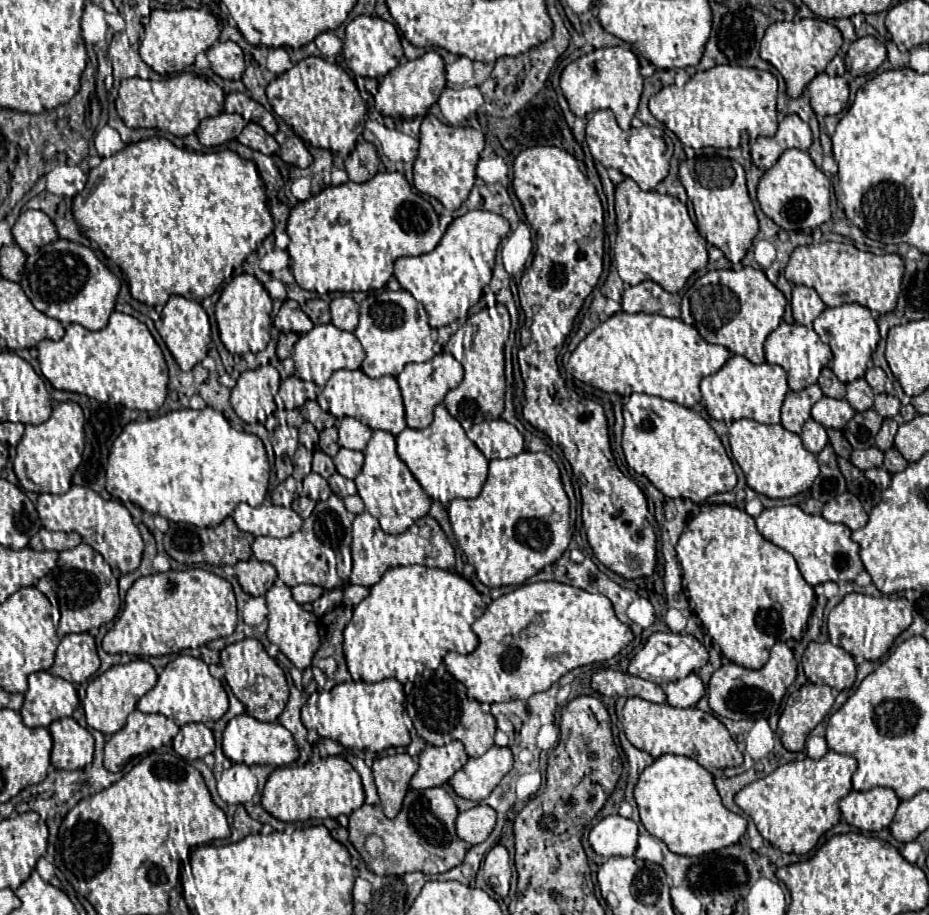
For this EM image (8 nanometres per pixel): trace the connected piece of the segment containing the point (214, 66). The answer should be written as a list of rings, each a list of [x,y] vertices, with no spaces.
[[[227,40],[227,42],[215,42],[209,50],[207,50],[209,62],[211,62],[211,70],[215,74],[219,74],[221,78],[227,80],[239,80],[243,70],[245,70],[245,62],[243,62],[243,50]]]

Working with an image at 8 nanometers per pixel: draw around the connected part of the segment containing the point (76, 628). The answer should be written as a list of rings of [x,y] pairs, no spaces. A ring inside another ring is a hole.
[[[81,542],[71,550],[59,552],[57,566],[39,580],[37,588],[53,602],[57,600],[61,620],[57,624],[59,638],[71,632],[89,632],[91,628],[99,628],[101,624],[111,622],[121,606],[121,598],[117,592],[117,578],[113,576],[105,558],[95,552],[89,544]]]

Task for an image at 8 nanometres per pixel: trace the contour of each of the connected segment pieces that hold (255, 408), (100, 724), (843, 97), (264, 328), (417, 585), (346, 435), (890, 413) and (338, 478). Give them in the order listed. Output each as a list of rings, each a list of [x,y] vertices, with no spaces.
[[[259,366],[257,370],[245,370],[241,372],[235,388],[231,390],[230,402],[233,406],[233,410],[237,412],[237,416],[243,420],[243,422],[249,422],[249,424],[255,424],[259,422],[264,424],[267,419],[267,406],[271,406],[271,413],[274,403],[274,396],[280,387],[281,378],[279,372],[273,368],[273,366]]]
[[[135,658],[127,664],[111,666],[107,672],[93,678],[87,686],[87,696],[83,700],[87,724],[103,734],[115,734],[117,730],[123,728],[127,716],[135,710],[139,698],[147,694],[155,686],[155,682],[157,682],[157,672],[147,660]]]
[[[825,72],[817,74],[807,88],[811,96],[811,108],[817,116],[839,114],[843,108],[847,108],[849,86],[841,76],[829,76]]]
[[[251,274],[235,276],[223,288],[221,298],[215,304],[217,326],[219,326],[219,334],[221,334],[225,348],[237,356],[241,356],[245,352],[257,354],[257,352],[265,350],[267,342],[271,339],[271,308],[273,308],[273,300],[255,276],[251,276]]]
[[[397,566],[389,568],[383,578],[371,586],[369,596],[361,600],[353,610],[353,620],[345,628],[343,652],[347,668],[355,680],[381,682],[385,678],[397,678],[399,682],[415,680],[425,669],[435,671],[447,652],[469,654],[477,648],[479,640],[471,630],[471,624],[485,612],[482,596],[469,580],[451,570],[439,570],[427,566]]]
[[[345,416],[339,426],[339,444],[351,450],[365,450],[371,434],[373,430],[367,428],[367,424],[361,424],[359,420]]]
[[[879,394],[875,396],[875,410],[883,416],[883,418],[893,418],[900,411],[901,402],[899,398],[891,396],[891,394]]]
[[[337,472],[329,478],[329,486],[331,486],[331,490],[333,490],[339,498],[345,498],[345,496],[357,493],[354,481],[343,478],[343,476],[341,476],[341,474],[337,474]]]

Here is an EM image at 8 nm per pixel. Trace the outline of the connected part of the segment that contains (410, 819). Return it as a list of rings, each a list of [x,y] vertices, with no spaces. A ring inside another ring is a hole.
[[[427,788],[427,790],[409,790],[403,802],[401,812],[389,820],[379,804],[363,804],[349,816],[349,842],[357,848],[367,868],[377,876],[401,876],[407,872],[423,874],[441,874],[459,866],[469,848],[455,832],[457,806],[445,788]],[[377,834],[385,842],[385,852],[379,858],[371,858],[365,850],[365,838]]]

